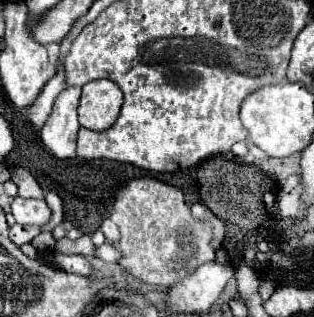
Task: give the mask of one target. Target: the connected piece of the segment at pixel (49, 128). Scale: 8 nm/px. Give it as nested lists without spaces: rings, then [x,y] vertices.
[[[69,87],[55,101],[55,109],[41,129],[41,143],[55,159],[73,159],[75,157],[75,139],[77,139],[77,103],[81,87]]]

